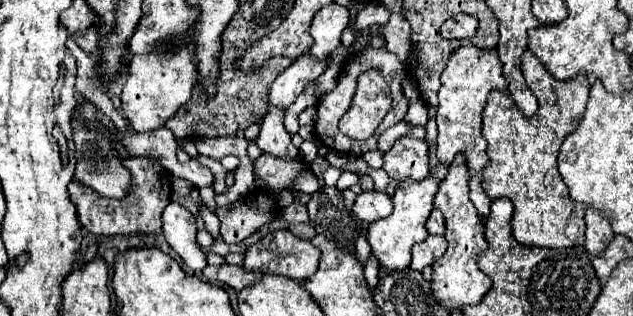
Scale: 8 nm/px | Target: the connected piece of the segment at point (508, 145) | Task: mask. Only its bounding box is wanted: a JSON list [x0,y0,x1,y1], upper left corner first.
[482,50,588,248]

